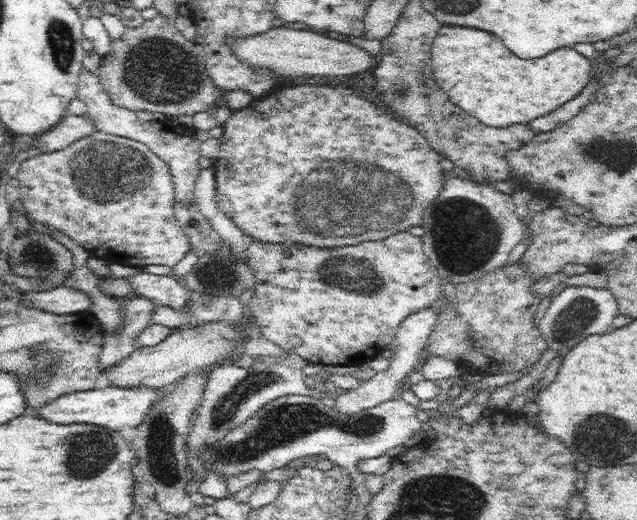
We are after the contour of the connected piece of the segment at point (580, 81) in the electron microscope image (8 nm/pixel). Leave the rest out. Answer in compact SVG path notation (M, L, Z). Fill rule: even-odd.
M443 26L433 42L433 72L437 86L445 90L451 102L461 110L475 114L477 120L495 128L529 123L543 114L549 114L583 90L592 78L592 68L593 62L573 48L555 50L535 60L517 58L497 36L467 26Z

